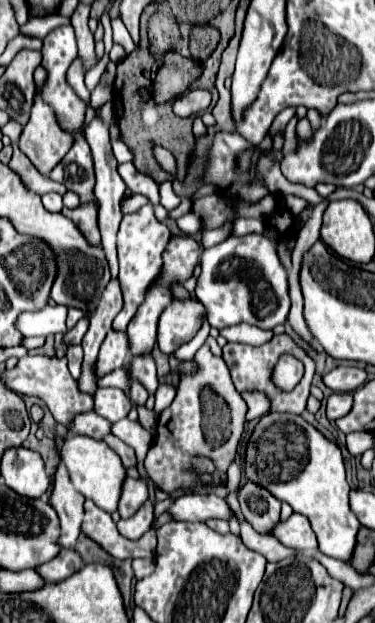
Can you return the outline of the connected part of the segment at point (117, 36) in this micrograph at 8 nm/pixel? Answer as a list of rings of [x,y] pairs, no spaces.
[[[114,18],[114,20],[112,20],[112,38],[114,38],[114,44],[120,44],[120,46],[126,50],[126,54],[130,54],[130,52],[134,52],[134,50],[136,50],[134,40],[130,38],[128,30],[124,28],[122,20],[118,20],[118,18]]]

